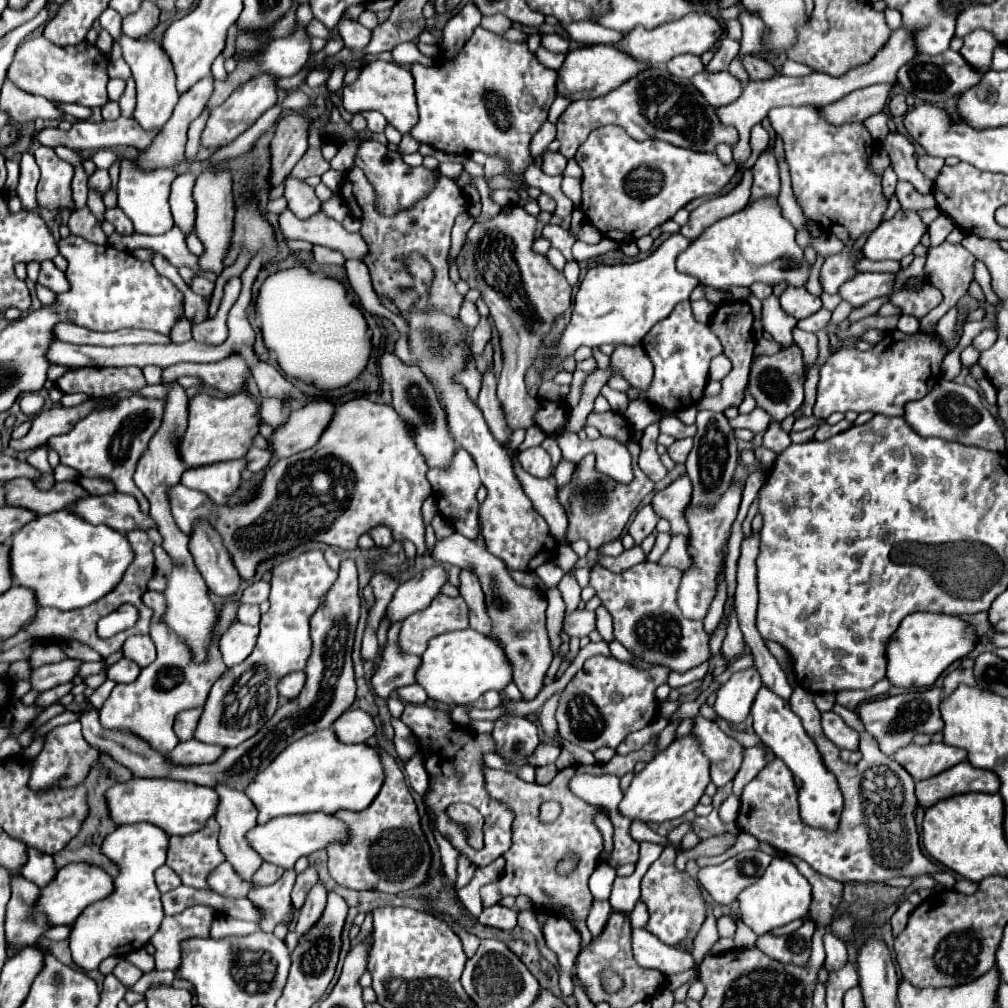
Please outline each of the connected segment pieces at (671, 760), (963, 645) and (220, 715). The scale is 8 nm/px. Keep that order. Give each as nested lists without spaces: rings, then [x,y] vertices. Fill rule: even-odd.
[[[694,736],[674,740],[666,750],[656,754],[642,772],[634,776],[624,790],[624,798],[618,804],[618,812],[630,820],[640,822],[666,822],[680,818],[688,810],[694,810],[700,796],[710,782],[710,760],[700,752]]]
[[[914,612],[906,616],[888,646],[888,680],[900,688],[930,688],[936,678],[958,658],[964,658],[978,644],[974,626],[960,616]]]
[[[310,550],[298,558],[281,560],[270,568],[270,610],[262,614],[260,636],[254,652],[240,664],[228,668],[212,686],[194,738],[206,744],[232,748],[252,738],[276,712],[276,684],[290,672],[304,670],[312,654],[310,618],[326,602],[326,594],[338,578],[328,566],[323,552]]]

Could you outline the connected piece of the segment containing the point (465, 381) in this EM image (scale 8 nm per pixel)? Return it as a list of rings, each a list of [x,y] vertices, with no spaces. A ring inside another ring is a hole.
[[[472,354],[468,356],[464,370],[460,370],[454,376],[454,380],[466,388],[466,392],[468,392],[468,396],[470,396],[472,402],[478,400],[478,392],[480,392],[480,386],[482,386],[482,372],[476,370],[476,362],[474,362]]]

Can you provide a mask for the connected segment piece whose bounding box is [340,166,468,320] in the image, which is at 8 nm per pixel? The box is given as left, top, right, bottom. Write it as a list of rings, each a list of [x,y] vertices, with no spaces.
[[[352,166],[346,172],[346,180],[340,188],[340,196],[344,198],[350,214],[354,218],[358,218],[362,224],[360,234],[368,244],[368,254],[364,258],[364,264],[370,270],[374,292],[380,298],[382,296],[390,298],[402,314],[408,314],[414,308],[416,300],[422,296],[424,288],[422,288],[420,280],[414,280],[408,274],[404,258],[412,252],[418,252],[434,268],[434,280],[428,290],[428,306],[432,310],[440,310],[440,312],[452,316],[454,320],[458,320],[462,296],[456,292],[456,286],[448,278],[446,256],[450,250],[450,230],[454,226],[454,220],[458,214],[468,210],[468,200],[462,194],[462,188],[454,180],[442,176],[436,184],[436,190],[432,190],[422,202],[418,202],[418,206],[414,206],[412,210],[404,210],[402,214],[396,214],[394,218],[384,218],[382,214],[378,214],[374,210],[374,190],[372,190],[370,182],[366,182],[366,176],[362,174],[362,170],[358,166]]]

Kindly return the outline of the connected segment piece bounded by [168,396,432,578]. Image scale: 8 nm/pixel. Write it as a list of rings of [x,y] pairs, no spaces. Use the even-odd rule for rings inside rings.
[[[354,398],[342,404],[322,438],[310,450],[298,452],[290,458],[276,460],[274,466],[266,470],[264,480],[260,482],[258,496],[236,508],[216,506],[198,490],[190,490],[182,484],[172,486],[168,490],[170,510],[176,526],[188,534],[192,530],[194,520],[206,518],[214,524],[214,528],[222,534],[226,548],[232,554],[234,566],[242,578],[252,578],[258,562],[264,558],[272,558],[274,554],[286,552],[302,542],[324,542],[328,546],[354,550],[358,546],[358,536],[366,534],[370,528],[378,524],[386,524],[394,532],[394,540],[408,538],[416,544],[416,552],[420,556],[430,554],[426,548],[424,536],[424,518],[422,518],[422,502],[432,494],[432,486],[426,478],[428,464],[414,442],[414,426],[408,424],[402,416],[396,414],[392,404],[378,404],[368,398]]]

